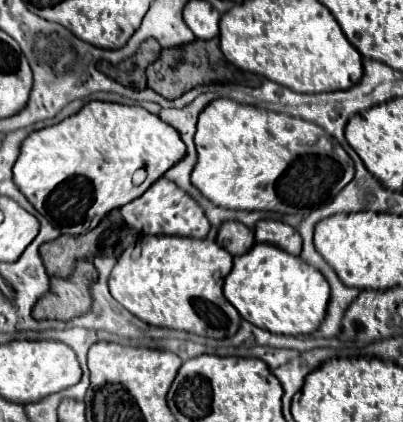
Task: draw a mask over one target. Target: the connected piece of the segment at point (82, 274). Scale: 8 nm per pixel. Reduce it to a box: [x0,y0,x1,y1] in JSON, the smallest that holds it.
[32,259,98,321]

